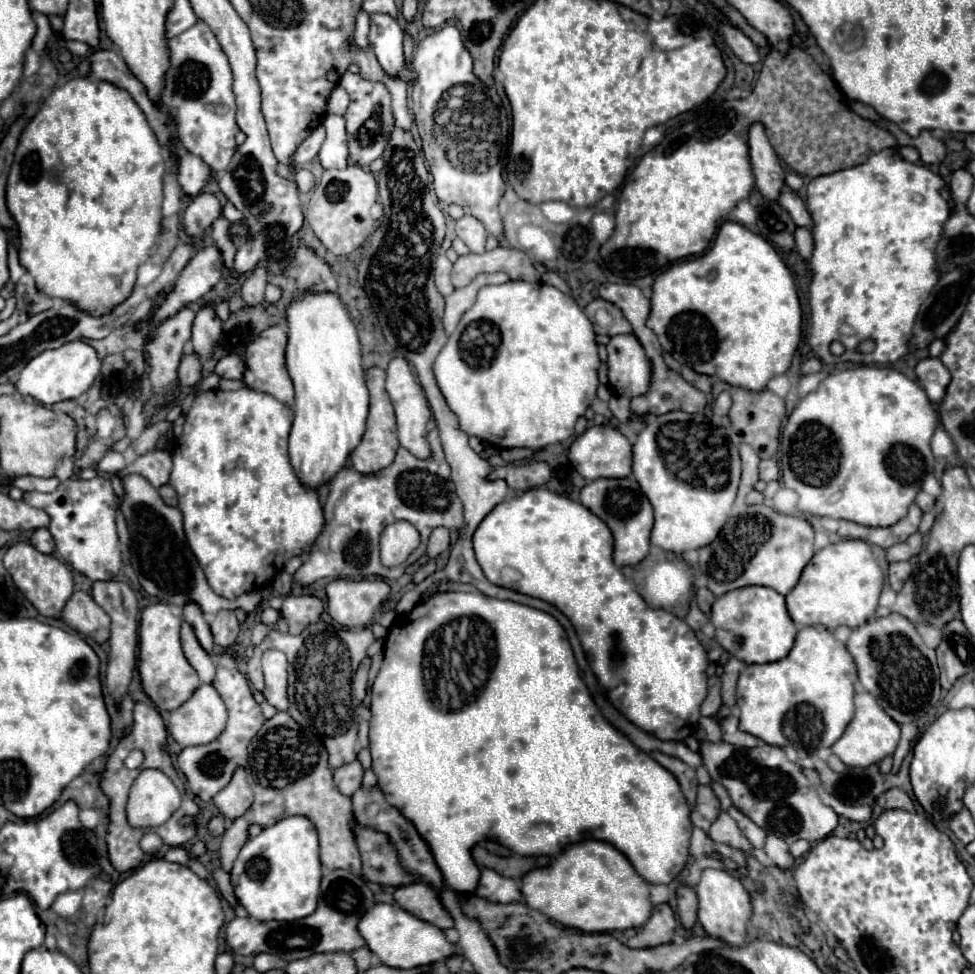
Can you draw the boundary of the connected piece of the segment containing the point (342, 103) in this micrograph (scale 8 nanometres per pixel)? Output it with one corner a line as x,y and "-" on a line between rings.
335,86
327,98
327,112
329,114
343,114
349,104
349,96
341,86

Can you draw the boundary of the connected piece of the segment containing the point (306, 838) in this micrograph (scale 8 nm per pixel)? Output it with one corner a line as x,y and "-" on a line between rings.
287,816
263,828
259,836
247,840
231,870
235,896
255,920
291,922
309,916
317,908
319,882
319,838
305,816

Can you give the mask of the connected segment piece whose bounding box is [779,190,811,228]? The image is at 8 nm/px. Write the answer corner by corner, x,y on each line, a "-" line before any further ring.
785,190
779,194
779,204
791,214
793,222
797,226
805,226
805,228
811,228
811,218
809,218
809,212
805,208
805,202
793,192
793,190

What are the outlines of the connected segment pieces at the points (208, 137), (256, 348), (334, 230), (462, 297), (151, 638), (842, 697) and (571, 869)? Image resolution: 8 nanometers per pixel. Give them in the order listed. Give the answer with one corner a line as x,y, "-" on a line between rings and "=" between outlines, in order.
201,20
195,26
191,26
189,30
185,30
183,34
173,36
169,40
169,48
171,48
171,68
167,72
167,86
161,94
161,102
165,104
169,114
173,116
177,136
179,136
181,144
185,146
185,150
199,156
215,174
221,174
227,170
227,164
231,162
231,158
237,150
235,136
239,132
239,126
235,122
235,94
231,90
233,72
229,68
227,56
221,50
215,34
=
269,326
263,330
245,350
243,362
245,362
245,374
243,374
243,384
253,390
267,392
275,396
279,402
291,406
293,404
293,382
287,374
285,368
285,344
287,344
287,332
281,326
=
349,164
347,168
329,168
317,180
311,200
307,206
307,222
311,224
315,236
337,256
347,256
361,248
369,236
375,232
375,220
371,216
371,206
379,200
377,180
371,170
=
505,272
479,274
479,276
477,276
471,284
467,284
465,288
453,290
453,294
445,298
445,302
447,302
447,306
445,306
445,316
443,316
445,332
451,334
451,332
457,328
463,312
467,312
467,308
471,308
471,304
475,302
477,292
479,292
483,286
487,286
487,284
505,284
505,282
509,282
509,280
511,280
511,278
509,278
=
151,604
141,614
141,626
139,626
139,674
143,688
147,696
153,700
155,706
161,710
175,710
185,700
191,698
191,694
197,690
199,676
195,676
195,670
191,664
187,664
187,658
181,650
181,618
171,612
167,604
=
805,626
797,632
791,652
767,664
751,664
739,674
737,684
737,706
739,706
739,728
749,732
771,746
797,746
805,750
815,750
819,746
831,746
845,732
853,718
853,694
857,670
853,656
847,652
845,644
835,640
833,634
823,626
=
599,840
569,844
549,866
527,872
521,892
529,908
581,932
639,928
651,916
649,884
617,848

